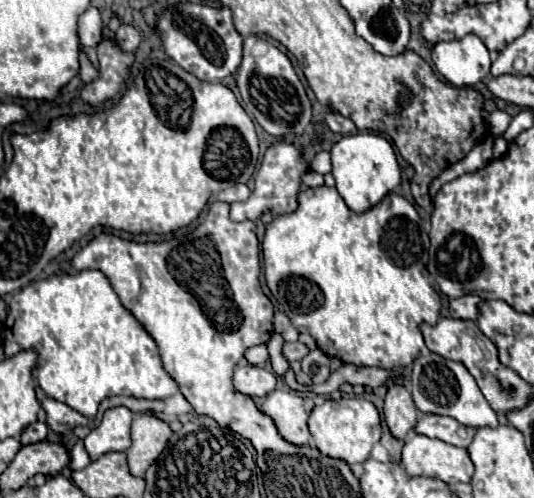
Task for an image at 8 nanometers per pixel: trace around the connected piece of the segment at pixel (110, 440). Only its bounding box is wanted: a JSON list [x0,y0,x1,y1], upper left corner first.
[85,407,133,461]

